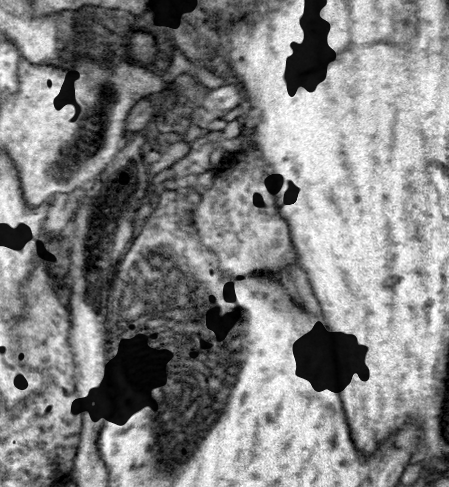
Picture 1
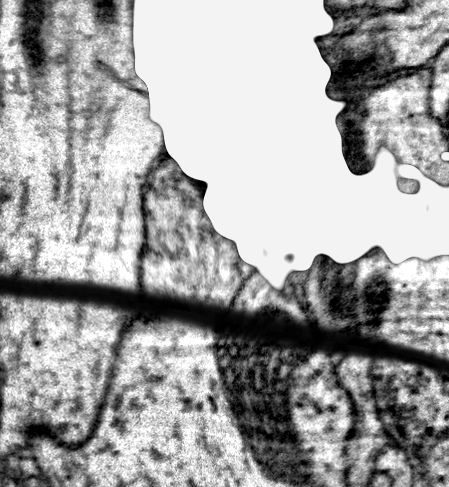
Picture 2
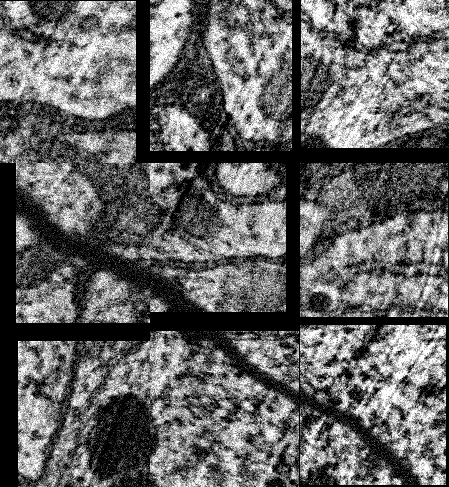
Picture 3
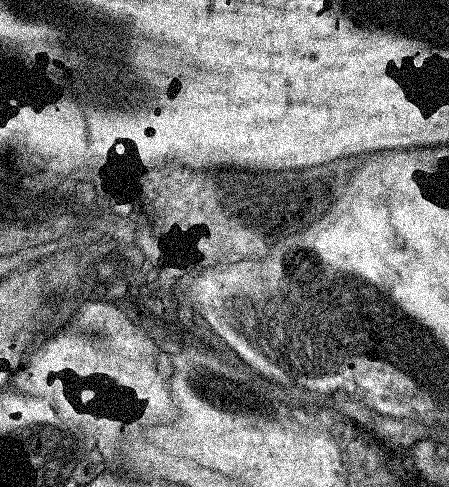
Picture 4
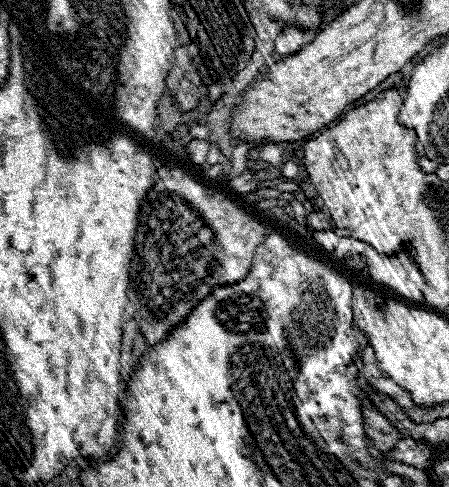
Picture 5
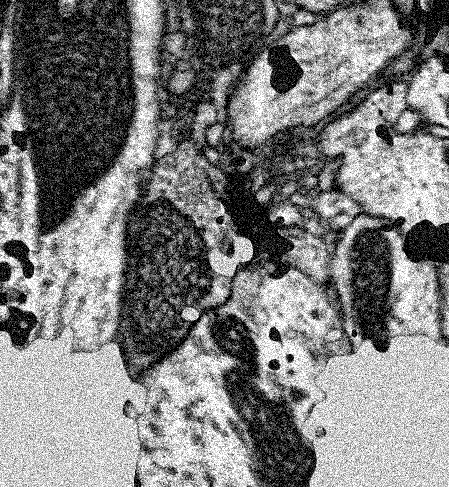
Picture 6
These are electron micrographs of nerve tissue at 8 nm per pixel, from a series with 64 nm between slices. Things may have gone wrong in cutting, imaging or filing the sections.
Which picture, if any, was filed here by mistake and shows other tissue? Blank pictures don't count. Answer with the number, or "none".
3

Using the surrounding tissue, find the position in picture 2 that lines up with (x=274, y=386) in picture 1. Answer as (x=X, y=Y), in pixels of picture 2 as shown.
(x=184, y=372)

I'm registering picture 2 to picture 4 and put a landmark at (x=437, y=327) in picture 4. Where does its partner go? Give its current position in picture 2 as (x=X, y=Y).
(x=242, y=452)

